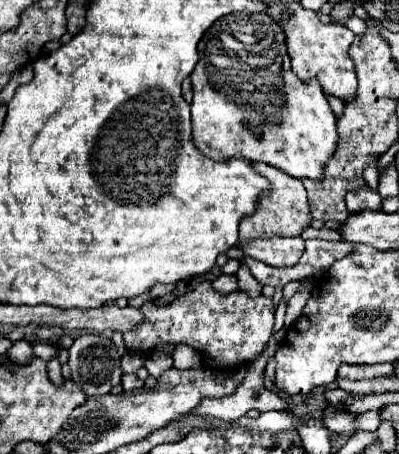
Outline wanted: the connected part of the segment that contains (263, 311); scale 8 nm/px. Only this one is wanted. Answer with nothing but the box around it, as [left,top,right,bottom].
[124,282,274,368]

